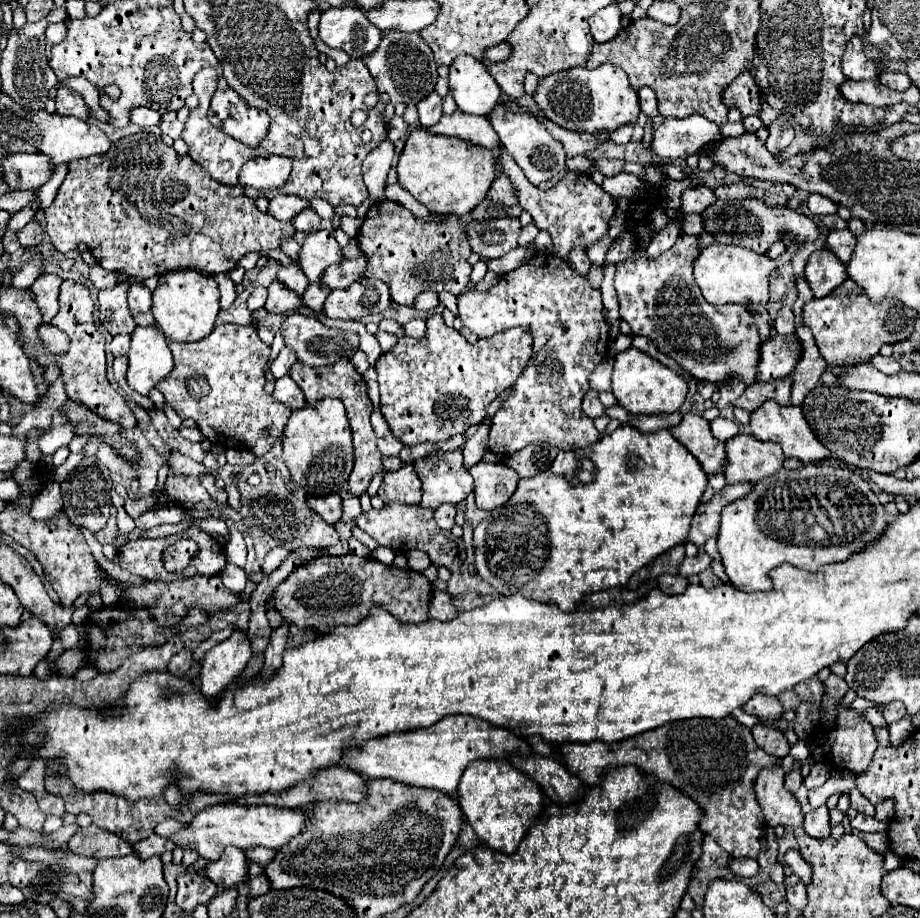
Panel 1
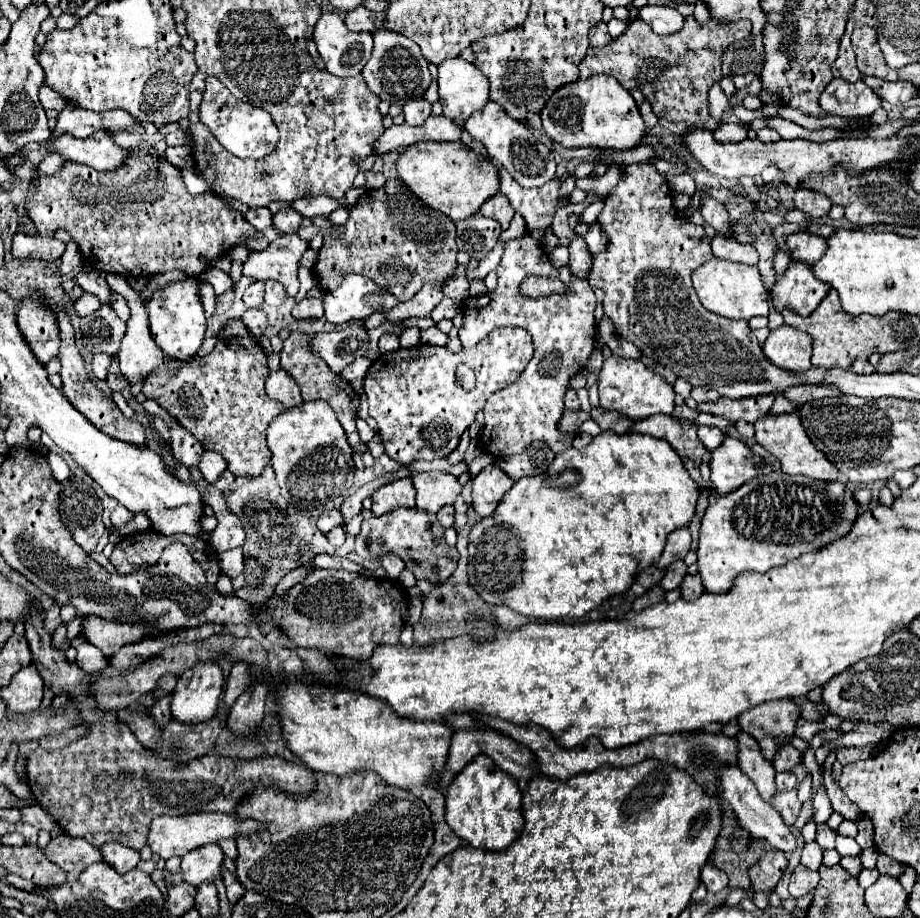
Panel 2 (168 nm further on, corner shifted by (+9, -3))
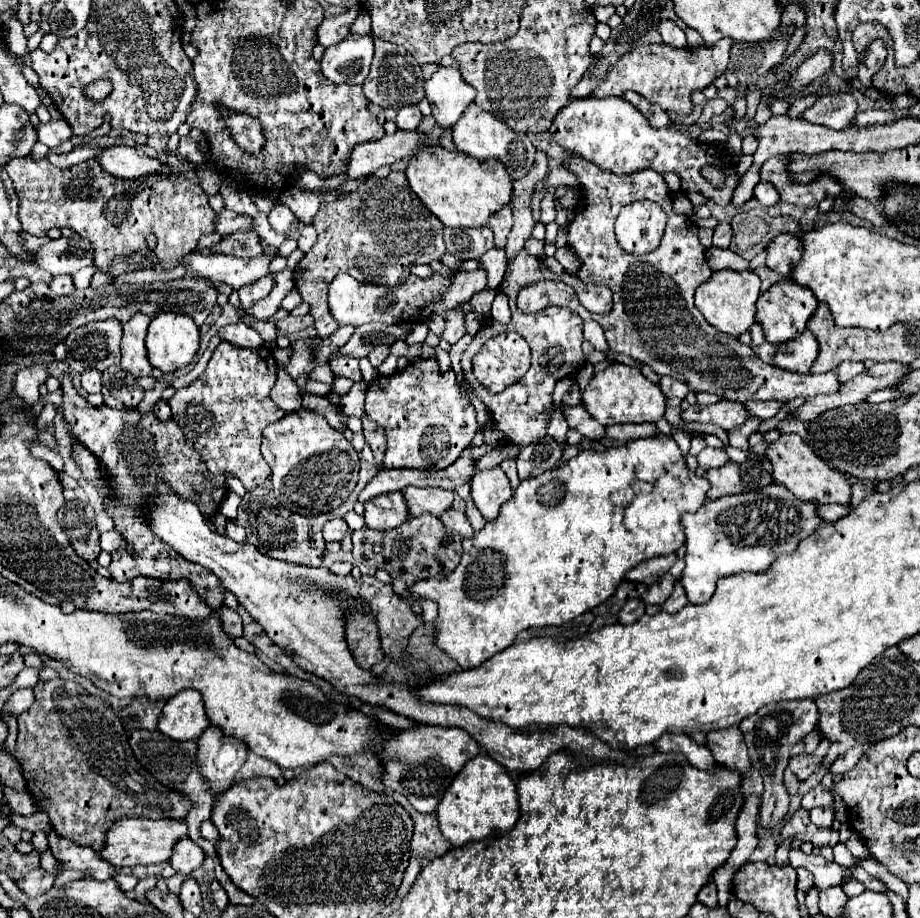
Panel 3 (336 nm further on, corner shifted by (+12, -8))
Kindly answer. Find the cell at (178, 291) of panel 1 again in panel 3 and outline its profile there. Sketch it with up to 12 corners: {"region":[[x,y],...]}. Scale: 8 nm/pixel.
{"region":[[160,312],[146,336],[150,364],[186,368],[200,344],[190,316]]}

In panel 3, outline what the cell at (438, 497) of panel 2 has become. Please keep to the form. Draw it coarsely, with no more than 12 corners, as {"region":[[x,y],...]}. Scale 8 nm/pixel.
{"region":[[408,486],[404,498],[410,516],[440,516],[454,502],[444,488]]}

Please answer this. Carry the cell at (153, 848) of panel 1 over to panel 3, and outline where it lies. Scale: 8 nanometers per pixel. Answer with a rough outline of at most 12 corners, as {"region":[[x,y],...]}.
{"region":[[54,832],[48,844],[64,868],[108,880],[116,866],[94,852],[64,840]]}

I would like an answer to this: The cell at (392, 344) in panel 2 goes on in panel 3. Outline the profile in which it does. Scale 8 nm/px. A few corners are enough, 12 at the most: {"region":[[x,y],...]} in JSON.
{"region":[[380,344],[368,354],[374,368],[380,366],[390,346]]}

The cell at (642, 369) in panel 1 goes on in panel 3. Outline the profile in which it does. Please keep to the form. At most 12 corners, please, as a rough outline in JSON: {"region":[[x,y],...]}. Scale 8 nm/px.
{"region":[[614,362],[582,402],[604,426],[658,422],[666,396],[640,368]]}

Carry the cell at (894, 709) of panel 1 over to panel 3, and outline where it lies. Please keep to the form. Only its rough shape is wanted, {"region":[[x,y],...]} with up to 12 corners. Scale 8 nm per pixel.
{"region":[[822,736],[812,754],[792,756],[788,768],[806,778],[824,760],[832,744]]}

